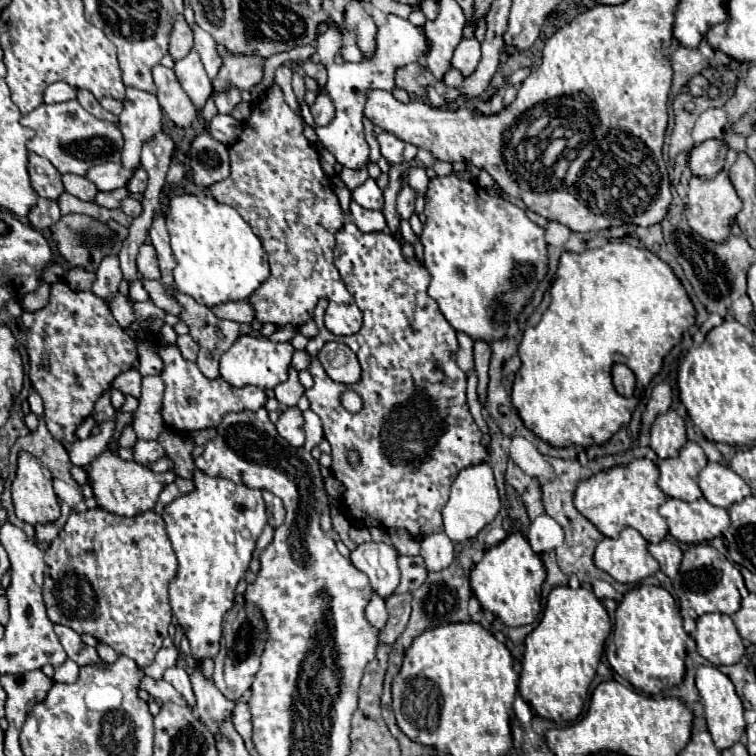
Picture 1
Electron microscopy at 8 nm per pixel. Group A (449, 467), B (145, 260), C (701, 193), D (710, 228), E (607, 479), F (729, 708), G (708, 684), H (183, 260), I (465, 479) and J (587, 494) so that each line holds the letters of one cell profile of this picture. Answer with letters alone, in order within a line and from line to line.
A
B
C D
E J
F G
H
I

